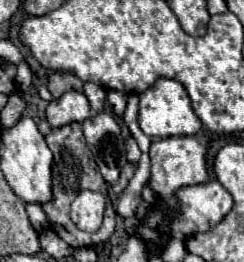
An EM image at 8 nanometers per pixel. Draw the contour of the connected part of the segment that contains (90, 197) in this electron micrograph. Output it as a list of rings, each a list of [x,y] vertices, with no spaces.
[[[82,190],[70,208],[72,222],[84,232],[96,232],[102,226],[102,214],[106,208],[106,196],[92,190]]]

